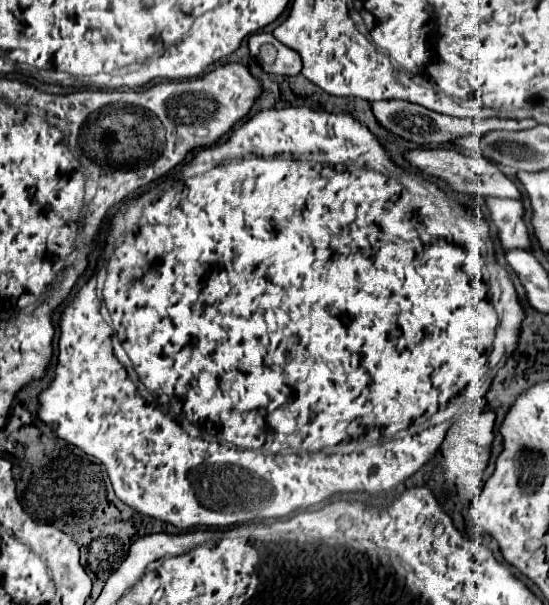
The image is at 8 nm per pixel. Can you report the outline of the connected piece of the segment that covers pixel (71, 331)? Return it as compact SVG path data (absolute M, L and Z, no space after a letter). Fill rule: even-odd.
M281 108L281 110L257 112L241 128L232 131L229 142L198 149L194 152L192 160L173 178L167 177L152 184L147 191L123 204L110 219L108 235L113 234L114 227L125 227L126 230L128 219L134 218L135 205L143 207L143 216L138 218L139 222L135 230L127 232L125 242L117 246L117 250L113 252L107 264L103 300L107 302L107 308L111 312L113 330L121 338L123 348L129 354L135 372L139 374L139 380L159 396L167 396L167 398L179 396L183 400L185 418L207 430L213 439L207 442L200 437L191 438L181 428L180 420L173 420L175 418L163 412L155 402L148 402L139 394L137 384L130 379L125 366L113 354L113 344L111 344L113 332L109 332L109 324L101 316L101 298L97 296L94 277L90 277L89 282L79 290L79 296L73 302L69 302L69 306L63 310L59 322L61 354L57 358L57 370L49 390L45 390L39 396L41 400L39 418L45 424L55 424L59 438L67 440L69 444L75 444L85 454L101 460L109 472L117 498L127 506L131 506L133 510L137 510L139 514L153 516L163 522L171 522L177 528L231 526L247 520L285 518L295 510L303 510L327 500L335 492L369 492L375 496L389 492L405 478L409 478L413 472L417 472L443 442L445 432L452 425L454 417L443 417L443 410L439 408L447 406L449 398L459 394L467 384L481 386L485 382L487 364L491 372L496 372L517 348L519 328L525 312L517 300L517 292L513 284L507 280L507 272L504 268L500 270L497 278L499 298L493 302L495 310L489 300L491 278L489 274L499 266L488 220L467 212L454 198L445 195L435 184L423 179L418 173L391 162L387 152L381 148L379 140L349 114L337 116L309 108ZM231 150L233 156L239 154L243 157L237 160L233 158L229 162L225 156L231 156ZM281 152L289 152L289 156L303 156L303 158L285 160L281 158ZM425 414L433 415L427 417L424 427L423 422L417 420L413 422L415 418L421 418Z

